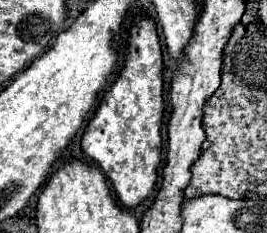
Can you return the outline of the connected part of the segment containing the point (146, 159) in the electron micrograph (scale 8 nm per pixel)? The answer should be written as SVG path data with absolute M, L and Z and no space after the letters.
M139 18L129 32L127 62L119 78L103 96L81 138L83 152L101 166L105 176L111 180L119 202L125 208L143 204L155 190L157 168L161 166L163 154L163 116L165 98L161 44L155 32L155 24L149 18Z

